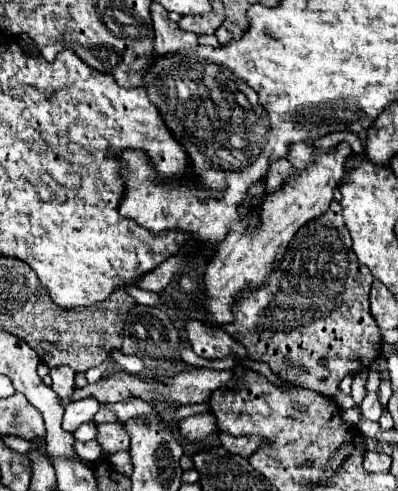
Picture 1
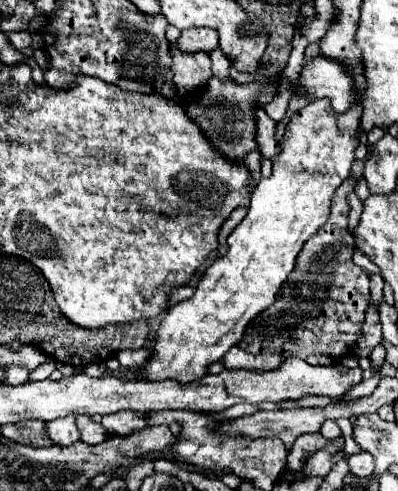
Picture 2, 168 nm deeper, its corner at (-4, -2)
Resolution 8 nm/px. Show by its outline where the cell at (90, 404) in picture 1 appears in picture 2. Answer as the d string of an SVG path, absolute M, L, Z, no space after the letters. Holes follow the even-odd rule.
M75 414L47 422L45 432L47 432L53 446L75 444L79 440L79 432L77 432L77 426L75 426Z

